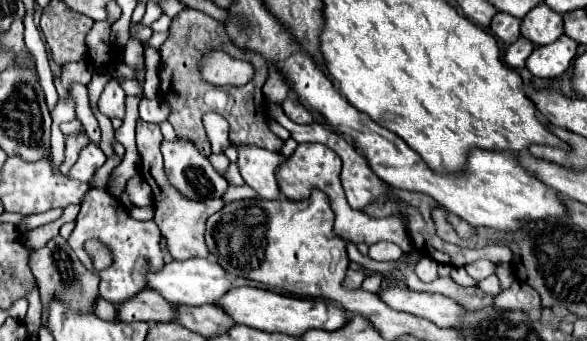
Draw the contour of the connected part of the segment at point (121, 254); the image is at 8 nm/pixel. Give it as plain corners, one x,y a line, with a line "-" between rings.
90,188
84,194
82,204
80,204
80,214
76,218
76,228
70,234
72,250
76,252
76,256
88,270
94,270
92,260
88,258
88,254
82,248
82,244
90,238
98,238
112,252
112,266
102,270
102,290
100,290
100,296
112,304
132,298
136,292
140,292
146,286
146,280
142,276
148,270
160,270
164,266
164,252
160,246
162,234
160,234
158,226
154,222
134,220
126,212
124,204
120,200
112,198
112,194
102,188

